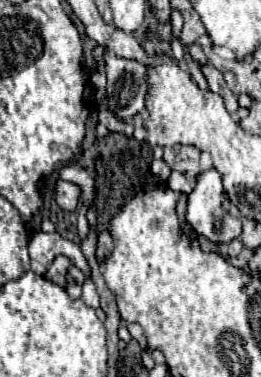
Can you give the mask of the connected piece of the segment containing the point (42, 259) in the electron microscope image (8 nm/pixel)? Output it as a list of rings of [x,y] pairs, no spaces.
[[[36,232],[30,241],[30,261],[32,261],[32,271],[38,275],[44,275],[50,263],[54,261],[56,255],[68,255],[72,263],[86,275],[90,277],[90,267],[86,257],[80,251],[80,245],[64,239],[57,232],[44,233]]]

